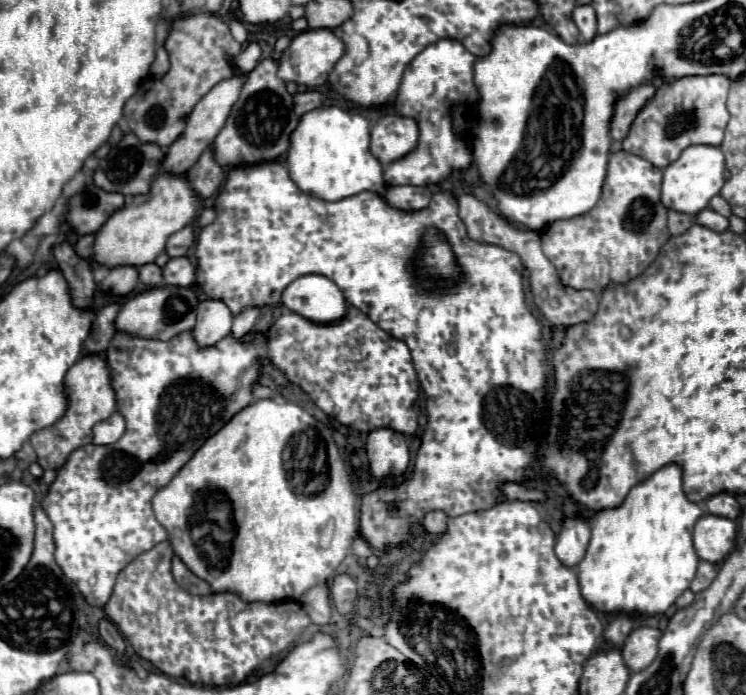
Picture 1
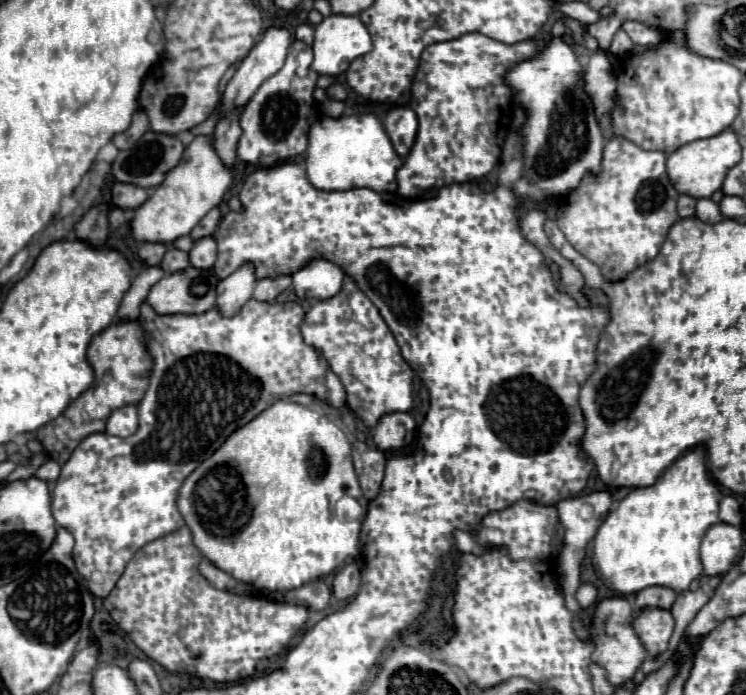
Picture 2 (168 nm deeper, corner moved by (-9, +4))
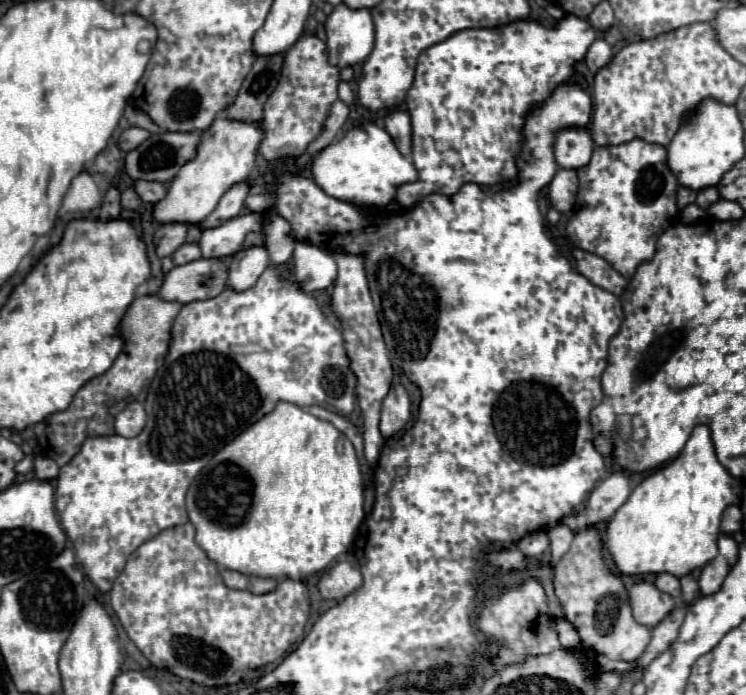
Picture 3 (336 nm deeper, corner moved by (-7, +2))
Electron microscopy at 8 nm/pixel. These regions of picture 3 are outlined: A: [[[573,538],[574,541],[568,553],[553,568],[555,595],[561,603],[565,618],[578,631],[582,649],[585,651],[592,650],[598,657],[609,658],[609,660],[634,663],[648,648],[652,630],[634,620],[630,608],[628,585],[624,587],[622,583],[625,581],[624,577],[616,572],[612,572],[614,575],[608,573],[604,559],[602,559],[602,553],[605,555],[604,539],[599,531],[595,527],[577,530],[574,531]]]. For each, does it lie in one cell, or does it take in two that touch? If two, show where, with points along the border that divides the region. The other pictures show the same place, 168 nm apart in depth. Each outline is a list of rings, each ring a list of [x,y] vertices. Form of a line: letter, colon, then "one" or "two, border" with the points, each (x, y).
A: one

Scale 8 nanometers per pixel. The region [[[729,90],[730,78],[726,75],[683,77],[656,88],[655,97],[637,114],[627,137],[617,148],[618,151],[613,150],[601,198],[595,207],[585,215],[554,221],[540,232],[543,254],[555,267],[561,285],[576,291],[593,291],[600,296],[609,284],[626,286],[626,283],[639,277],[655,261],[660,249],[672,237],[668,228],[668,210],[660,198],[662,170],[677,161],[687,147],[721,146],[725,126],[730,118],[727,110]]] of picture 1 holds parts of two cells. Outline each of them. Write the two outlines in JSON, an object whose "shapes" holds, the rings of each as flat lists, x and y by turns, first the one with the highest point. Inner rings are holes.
{"shapes":[[[726,75,683,77,660,85,656,88,655,97,637,114,627,137,620,143,620,149,665,170,687,147,720,147,730,118,727,110,729,90,730,78]],[[620,148,613,150,607,166,607,177,599,202,595,207,573,219,554,221,540,232,541,246,545,257,557,271,561,285,576,291,588,290,600,296,609,284,626,286,639,277,669,241,668,210,661,203,663,172,642,157,627,153]]]}

